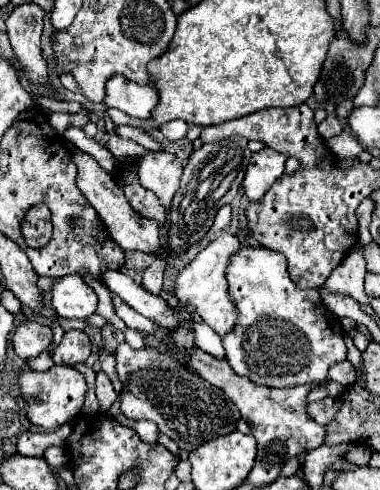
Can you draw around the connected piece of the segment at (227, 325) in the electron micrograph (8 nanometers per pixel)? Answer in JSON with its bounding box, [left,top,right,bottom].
[174,232,240,336]

